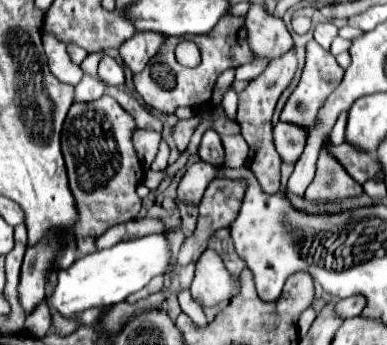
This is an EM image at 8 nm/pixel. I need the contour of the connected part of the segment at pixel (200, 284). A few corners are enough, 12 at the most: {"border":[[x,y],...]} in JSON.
{"border":[[216,251],[196,263],[190,293],[214,307],[240,293]]}

